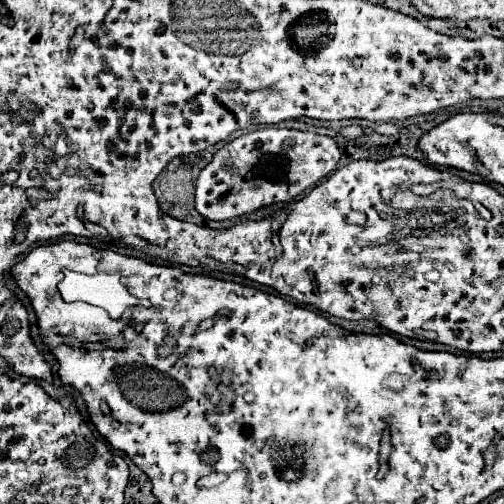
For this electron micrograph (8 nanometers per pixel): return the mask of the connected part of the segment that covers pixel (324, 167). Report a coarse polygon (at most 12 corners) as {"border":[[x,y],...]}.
{"border":[[281,127],[229,141],[195,209],[225,221],[335,171],[331,137]]}

